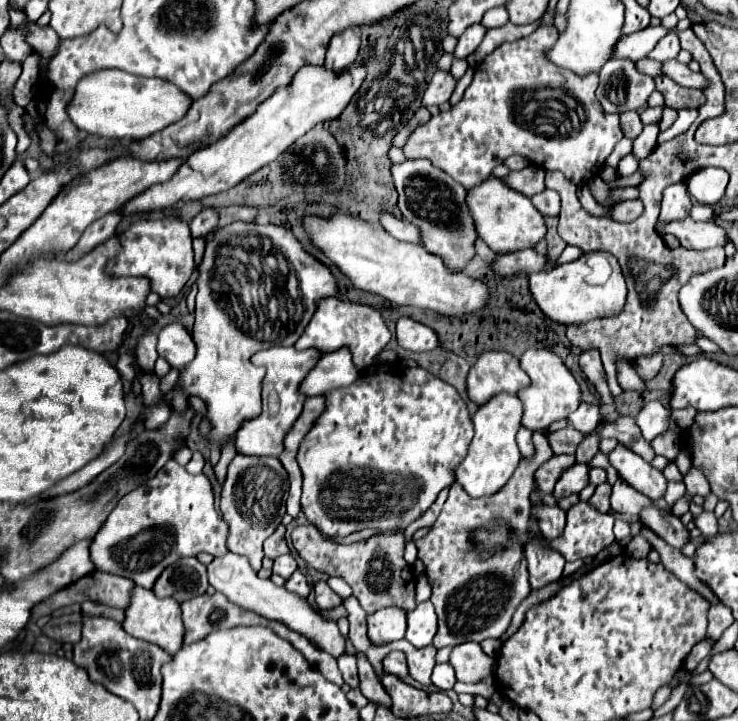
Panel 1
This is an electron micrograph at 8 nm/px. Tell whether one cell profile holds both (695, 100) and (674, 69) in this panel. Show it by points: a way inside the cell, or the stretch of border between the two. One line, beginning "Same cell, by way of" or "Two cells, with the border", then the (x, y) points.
Two cells, with the border (662, 75), (668, 76), (681, 86), (702, 90)

